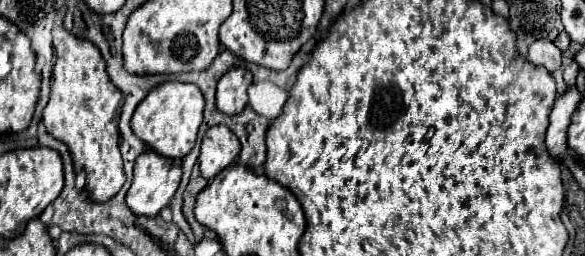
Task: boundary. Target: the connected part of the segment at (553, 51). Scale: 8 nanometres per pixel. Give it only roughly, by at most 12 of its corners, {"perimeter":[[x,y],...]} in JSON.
{"perimeter":[[538,39],[530,45],[528,61],[550,73],[560,67],[560,49]]}

